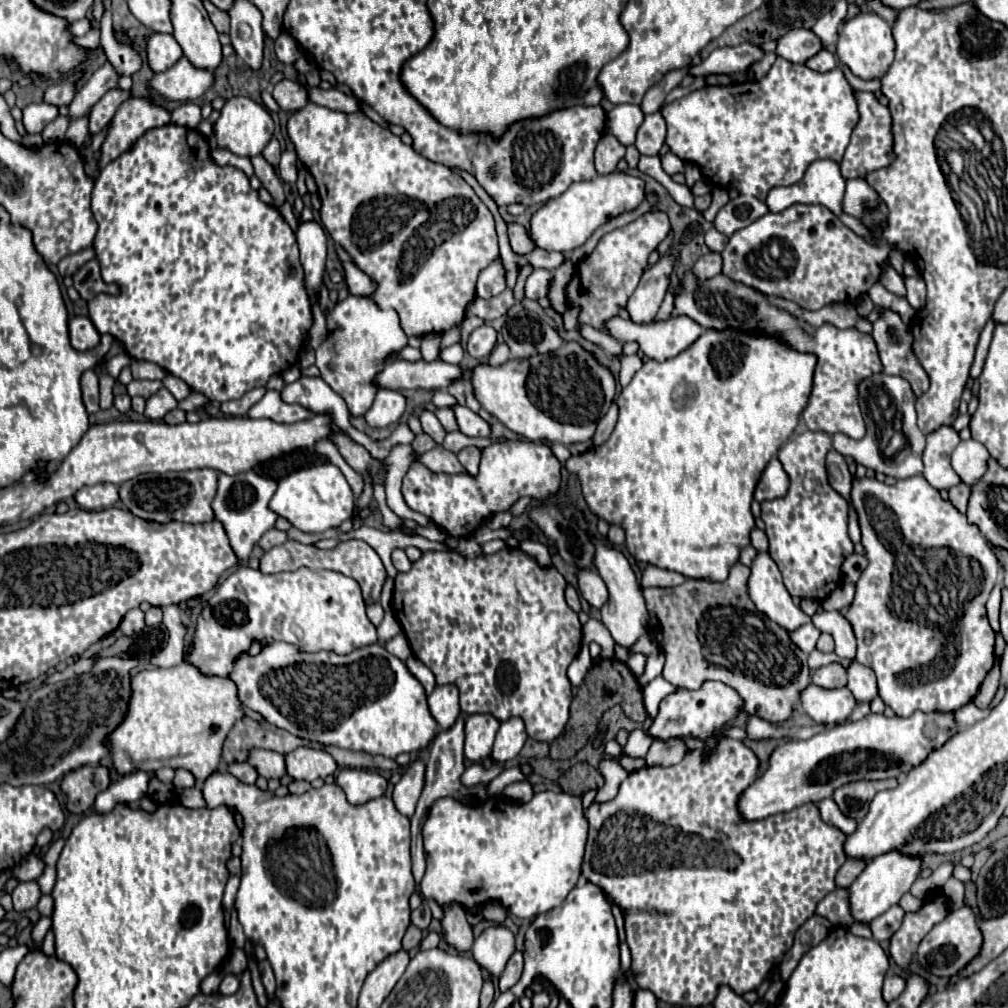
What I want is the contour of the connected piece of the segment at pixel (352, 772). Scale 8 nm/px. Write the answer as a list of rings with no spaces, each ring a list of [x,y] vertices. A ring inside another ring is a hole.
[[[343,768],[337,772],[335,782],[345,790],[351,804],[365,804],[371,798],[379,798],[387,790],[387,780],[375,770]]]

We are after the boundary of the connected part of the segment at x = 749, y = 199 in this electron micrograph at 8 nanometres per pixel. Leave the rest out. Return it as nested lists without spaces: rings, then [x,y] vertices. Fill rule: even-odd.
[[[737,196],[731,198],[715,216],[713,226],[723,232],[725,236],[731,236],[735,230],[749,226],[759,216],[767,214],[769,208],[765,202],[761,202],[755,196]]]

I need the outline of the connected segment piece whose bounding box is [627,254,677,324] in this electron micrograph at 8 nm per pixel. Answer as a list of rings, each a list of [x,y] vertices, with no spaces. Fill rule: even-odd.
[[[675,254],[661,256],[651,268],[645,270],[643,280],[639,282],[639,288],[633,292],[627,310],[631,314],[633,322],[649,322],[655,318],[671,282],[671,272],[677,264]]]

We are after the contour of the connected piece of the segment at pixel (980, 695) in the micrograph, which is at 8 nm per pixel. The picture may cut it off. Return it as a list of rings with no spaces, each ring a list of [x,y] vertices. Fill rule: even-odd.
[[[995,664],[993,670],[983,680],[983,684],[981,684],[981,688],[979,688],[979,692],[977,692],[975,700],[973,700],[973,704],[977,708],[987,708],[989,706],[989,702],[993,700],[997,688],[999,688],[999,680],[1001,680],[1001,672],[999,672],[999,664]]]

